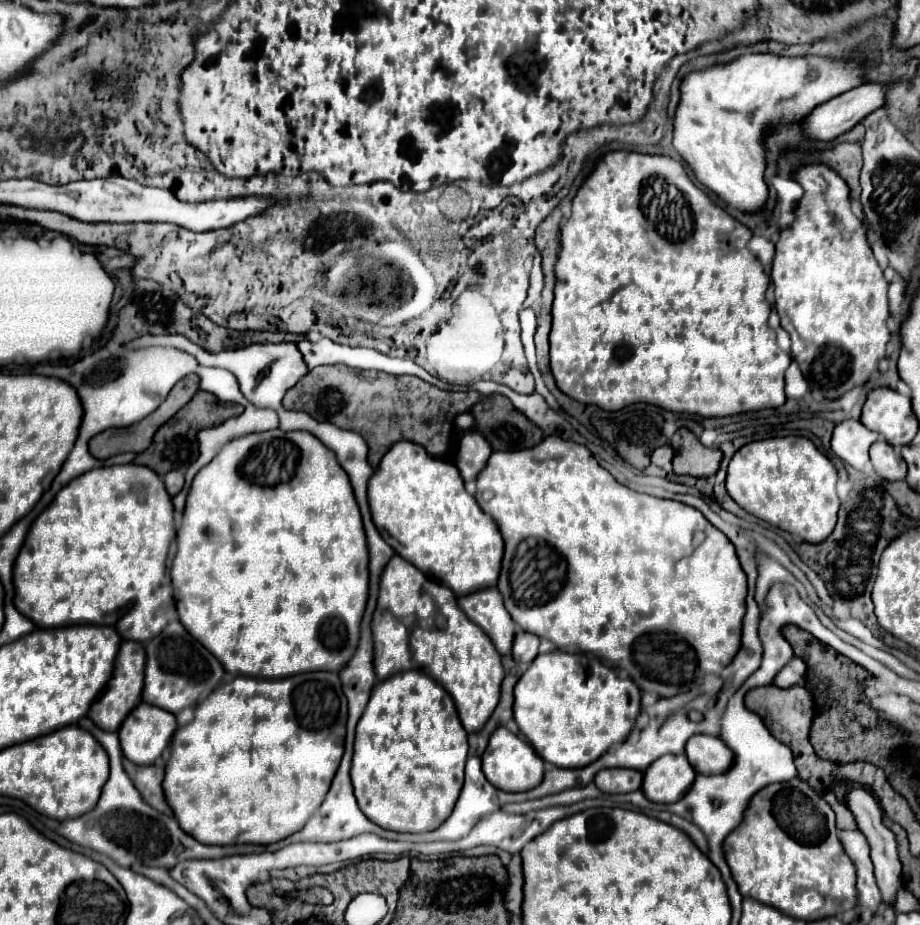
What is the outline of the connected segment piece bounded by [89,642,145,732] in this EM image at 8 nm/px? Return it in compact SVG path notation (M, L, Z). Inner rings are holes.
M123 642L117 662L115 662L115 672L113 678L107 684L107 692L103 692L91 706L89 718L103 730L107 732L117 732L119 726L123 724L123 718L141 702L141 692L143 692L143 670L145 670L145 648L141 642Z

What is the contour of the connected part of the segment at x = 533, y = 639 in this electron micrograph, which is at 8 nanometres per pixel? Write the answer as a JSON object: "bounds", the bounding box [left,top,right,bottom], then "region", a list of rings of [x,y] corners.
{"bounds":[513,630,539,664],"region":[[[519,630],[513,642],[513,658],[519,664],[531,664],[537,654],[539,654],[539,638],[531,632]]]}

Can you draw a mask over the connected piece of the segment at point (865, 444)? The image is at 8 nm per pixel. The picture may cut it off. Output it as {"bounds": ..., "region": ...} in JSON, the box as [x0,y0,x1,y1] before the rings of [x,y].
{"bounds":[831,420,879,470],"region":[[[857,420],[839,422],[833,430],[831,448],[833,452],[845,460],[855,470],[863,470],[869,462],[869,446],[879,438],[879,434],[867,430]]]}

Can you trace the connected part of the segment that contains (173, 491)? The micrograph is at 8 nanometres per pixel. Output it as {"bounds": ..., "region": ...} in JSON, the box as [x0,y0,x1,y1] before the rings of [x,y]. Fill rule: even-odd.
{"bounds":[165,470,185,496],"region":[[[171,470],[171,472],[165,476],[165,486],[167,486],[167,492],[169,492],[171,496],[177,496],[177,494],[181,492],[183,484],[185,484],[185,476],[183,476],[183,472],[179,472],[179,470]]]}

